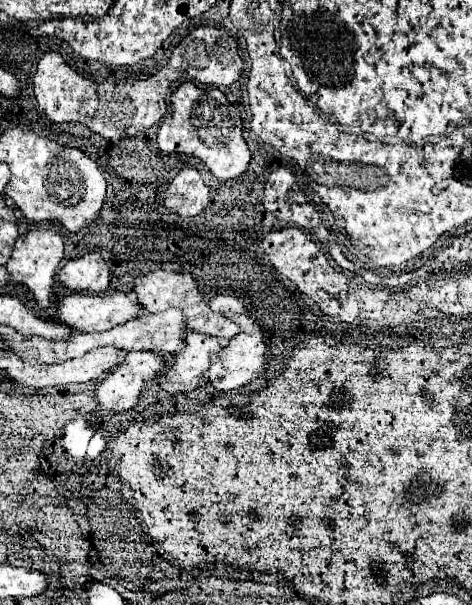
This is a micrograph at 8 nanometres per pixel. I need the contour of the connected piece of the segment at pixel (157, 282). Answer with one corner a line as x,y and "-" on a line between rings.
153,271
147,275
141,275
135,279
133,285
135,297
139,299
139,303
149,311
149,313
157,313
157,311
165,311
169,307
179,307
185,317
187,317
187,327
191,331
201,331
207,333
211,337
219,337
219,339
233,339
235,335
239,335
239,327
229,321
227,317
223,317
221,313
215,313
209,307
209,299
199,291
197,281
191,275
183,275
183,273
173,273
173,271

